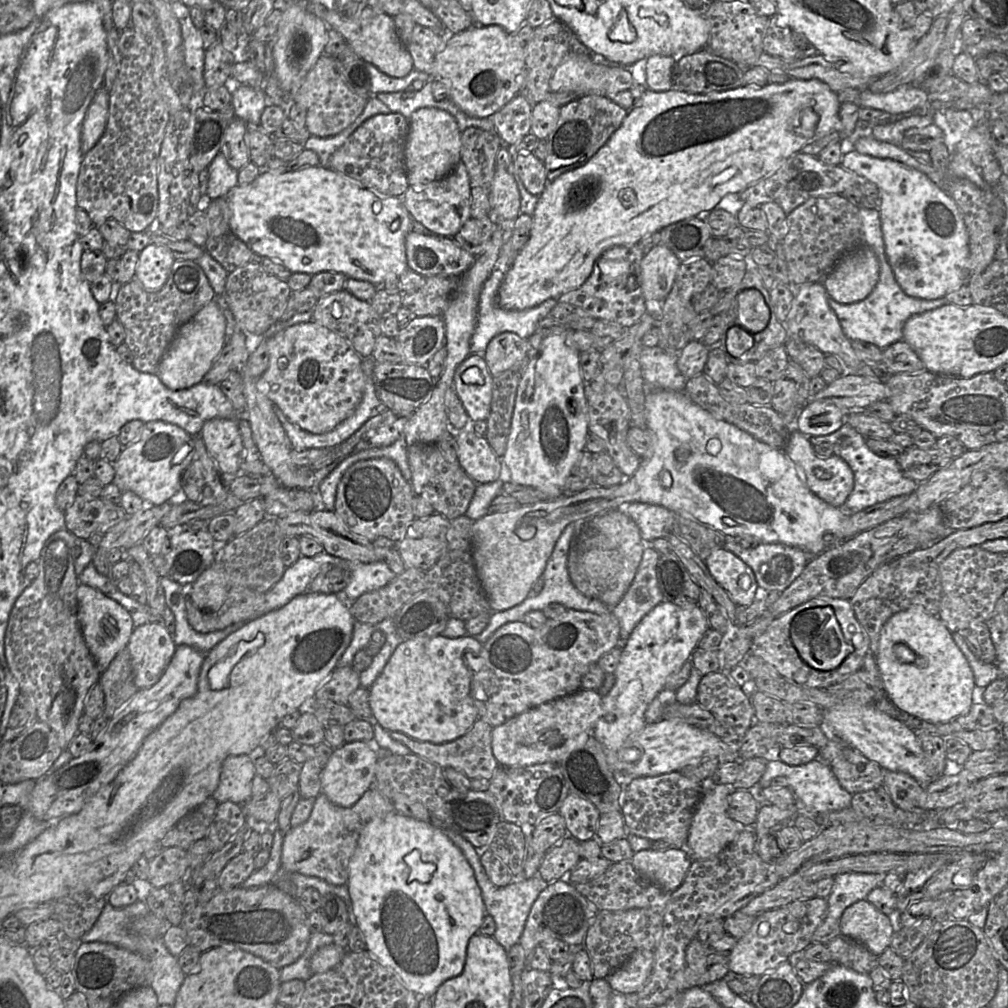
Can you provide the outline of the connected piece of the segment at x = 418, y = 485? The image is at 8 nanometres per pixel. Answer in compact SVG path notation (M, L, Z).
M414 443L407 446L412 473L411 484L416 495L430 501L435 513L452 520L464 515L474 495L477 484L466 474L460 464L448 462L435 443Z

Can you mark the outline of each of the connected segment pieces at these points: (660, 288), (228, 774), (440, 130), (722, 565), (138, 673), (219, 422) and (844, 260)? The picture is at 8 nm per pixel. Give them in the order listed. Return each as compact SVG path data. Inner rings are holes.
M662 244L643 256L641 289L648 304L662 304L672 289L680 264L675 254Z
M236 755L229 756L224 760L219 785L212 795L219 804L229 801L242 805L251 798L252 780L256 775L254 756L255 755Z
M420 108L408 120L404 163L408 183L426 185L447 176L461 159L461 132L455 118L437 108Z
M717 548L704 562L713 578L736 605L749 606L753 602L759 586L753 570L743 560L724 548ZM741 575L749 576L749 588L742 589L738 586Z
M157 622L135 627L127 647L138 689L149 688L158 682L176 650L172 635L164 624Z
M213 418L204 422L200 437L208 454L226 476L236 476L244 461L244 445L237 420Z
M861 245L842 256L822 284L828 296L841 304L864 300L879 279L880 266L873 250Z

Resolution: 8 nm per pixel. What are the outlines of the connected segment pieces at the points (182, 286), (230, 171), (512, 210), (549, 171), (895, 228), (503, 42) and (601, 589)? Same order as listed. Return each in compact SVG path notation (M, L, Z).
M176 259L165 284L157 291L148 291L142 287L136 278L123 283L116 297L116 318L120 320L125 330L124 343L132 354L132 366L144 373L156 374L159 363L178 329L189 321L199 310L217 295L208 278L195 260Z
M220 151L211 161L208 170L208 184L206 195L211 199L226 196L238 185L238 170L231 167Z
M495 169L488 200L496 222L515 220L521 213L518 186L513 174L507 169Z
M603 95L581 96L560 107L557 124L547 138L548 154L543 161L548 182L584 165L621 126L628 111Z
M850 150L842 156L840 166L877 186L885 254L906 295L934 300L968 285L968 233L960 210L948 194L925 174L894 160Z
M474 25L446 37L444 48L435 57L431 76L449 82L449 99L463 112L476 118L490 117L520 93L525 44L499 26Z
M614 509L597 515L581 524L571 543L567 560L569 577L580 593L614 607L630 587L645 545L639 528L626 513Z

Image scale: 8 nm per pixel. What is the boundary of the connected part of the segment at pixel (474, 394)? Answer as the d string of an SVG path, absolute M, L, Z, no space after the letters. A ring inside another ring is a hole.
M470 354L457 367L453 388L470 421L487 420L492 400L493 377L482 354Z

